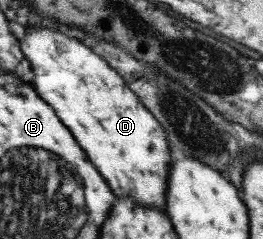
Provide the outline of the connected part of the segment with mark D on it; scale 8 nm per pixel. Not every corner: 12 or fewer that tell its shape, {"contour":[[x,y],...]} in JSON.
{"contour":[[29,27],[36,90],[117,197],[168,212],[163,125],[83,41]]}

